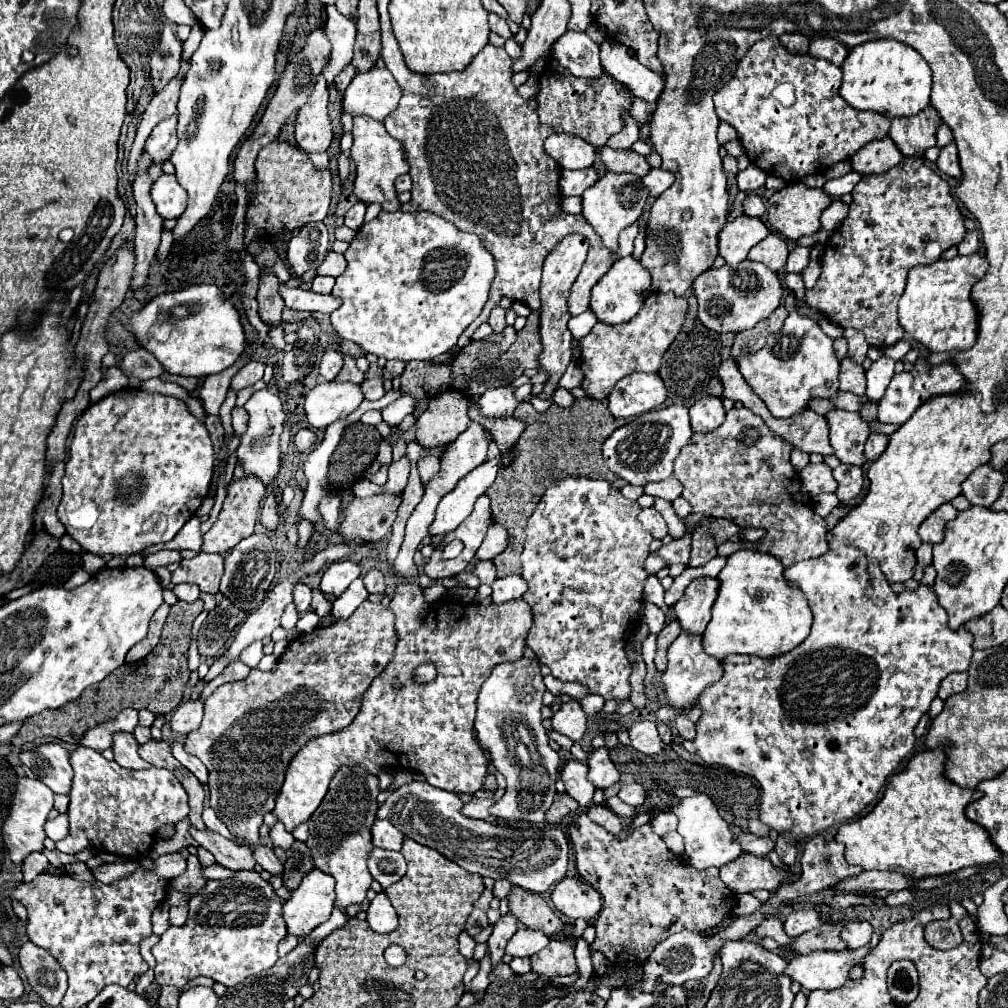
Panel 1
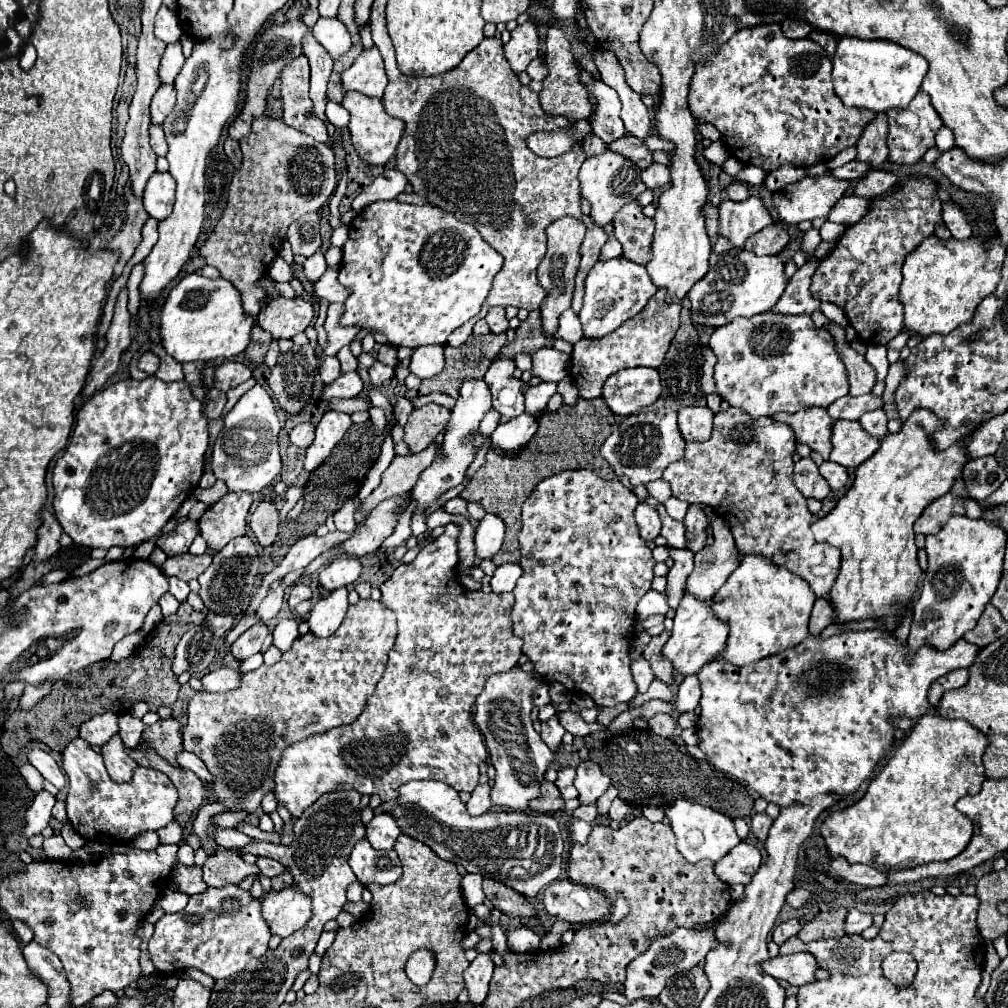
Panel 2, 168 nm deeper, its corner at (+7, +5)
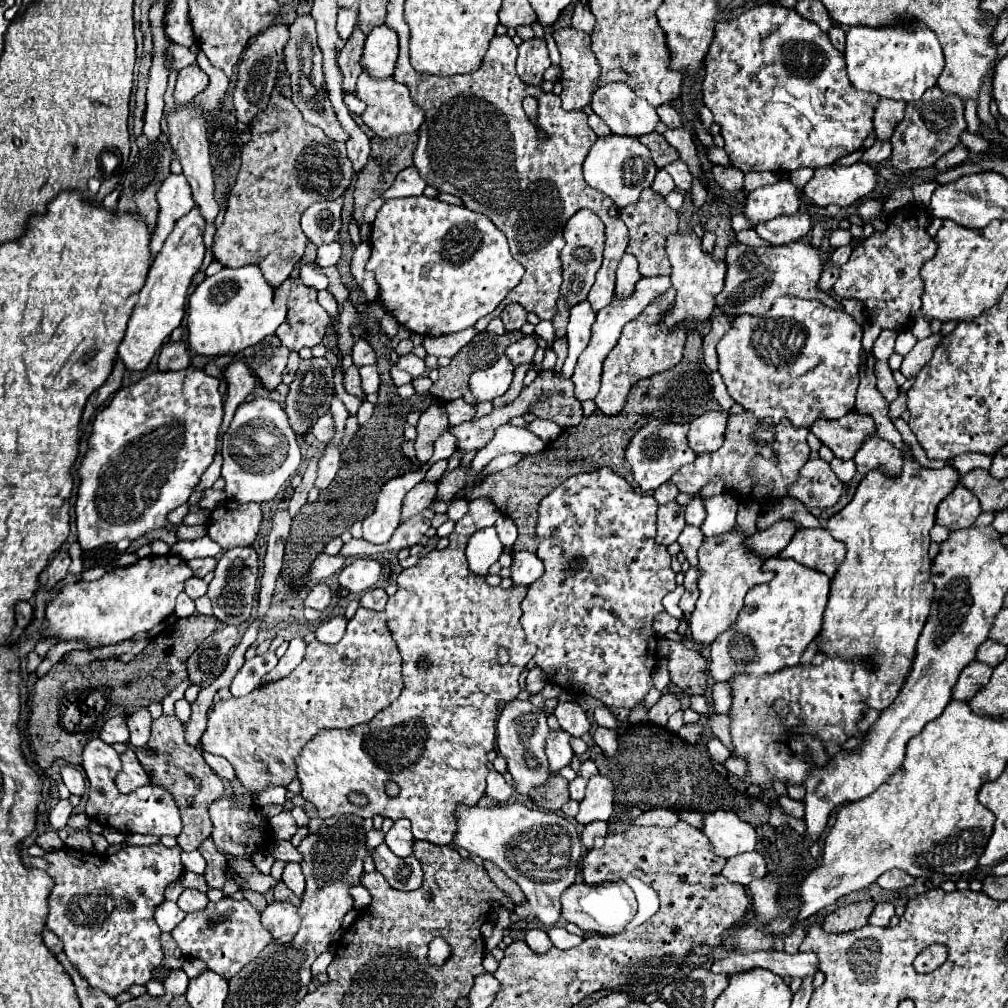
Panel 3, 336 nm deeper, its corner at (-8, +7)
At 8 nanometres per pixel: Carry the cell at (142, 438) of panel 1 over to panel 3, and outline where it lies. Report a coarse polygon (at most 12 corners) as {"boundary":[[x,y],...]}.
{"boundary":[[153,372],[93,420],[83,550],[167,528],[217,448],[219,380]]}

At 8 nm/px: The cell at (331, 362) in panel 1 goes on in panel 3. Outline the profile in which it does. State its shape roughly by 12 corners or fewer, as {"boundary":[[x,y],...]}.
{"boundary":[[349,366],[343,384],[349,394],[365,398],[359,380],[359,368]]}

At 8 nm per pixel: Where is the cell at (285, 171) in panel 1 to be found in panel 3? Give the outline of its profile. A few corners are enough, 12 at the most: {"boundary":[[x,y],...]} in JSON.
{"boundary":[[279,94],[251,120],[213,256],[279,288],[345,142]]}

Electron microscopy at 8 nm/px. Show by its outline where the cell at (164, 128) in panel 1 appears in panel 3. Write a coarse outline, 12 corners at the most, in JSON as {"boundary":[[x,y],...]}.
{"boundary":[[187,66],[177,76],[173,98],[187,104],[203,92],[209,76],[199,66]]}

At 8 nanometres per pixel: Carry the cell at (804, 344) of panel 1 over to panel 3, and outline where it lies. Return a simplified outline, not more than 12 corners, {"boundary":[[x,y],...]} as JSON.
{"boundary":[[819,300],[737,316],[731,398],[809,428],[855,410],[861,326]]}

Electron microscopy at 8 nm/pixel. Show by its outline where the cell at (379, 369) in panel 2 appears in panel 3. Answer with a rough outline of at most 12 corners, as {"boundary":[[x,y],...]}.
{"boundary":[[415,354],[399,358],[397,368],[413,378],[425,372],[425,360]]}

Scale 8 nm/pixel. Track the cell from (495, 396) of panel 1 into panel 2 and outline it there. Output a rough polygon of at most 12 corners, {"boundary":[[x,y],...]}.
{"boundary":[[498,356],[484,380],[494,408],[524,414],[522,382],[514,358]]}

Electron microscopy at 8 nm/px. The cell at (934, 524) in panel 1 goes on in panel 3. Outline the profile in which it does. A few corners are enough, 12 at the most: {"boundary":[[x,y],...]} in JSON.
{"boundary":[[961,484],[939,504],[937,524],[971,528],[979,500]]}

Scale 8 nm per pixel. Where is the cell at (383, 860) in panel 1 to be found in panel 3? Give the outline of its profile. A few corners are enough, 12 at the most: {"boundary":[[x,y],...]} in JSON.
{"boundary":[[381,844],[375,870],[393,888],[415,890],[423,872],[415,856],[399,858]]}

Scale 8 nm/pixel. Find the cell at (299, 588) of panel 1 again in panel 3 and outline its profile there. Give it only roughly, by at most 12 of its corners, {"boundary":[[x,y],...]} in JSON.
{"boundary":[[327,584],[309,590],[305,606],[325,610],[331,602]]}

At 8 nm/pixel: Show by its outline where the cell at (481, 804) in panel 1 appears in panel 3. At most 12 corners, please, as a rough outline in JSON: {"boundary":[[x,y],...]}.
{"boundary":[[499,772],[487,776],[487,796],[495,804],[511,798],[513,786]]}

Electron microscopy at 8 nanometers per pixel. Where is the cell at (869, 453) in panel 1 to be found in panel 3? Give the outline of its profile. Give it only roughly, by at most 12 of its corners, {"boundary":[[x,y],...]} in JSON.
{"boundary":[[907,396],[889,404],[889,418],[897,420],[907,408]]}

